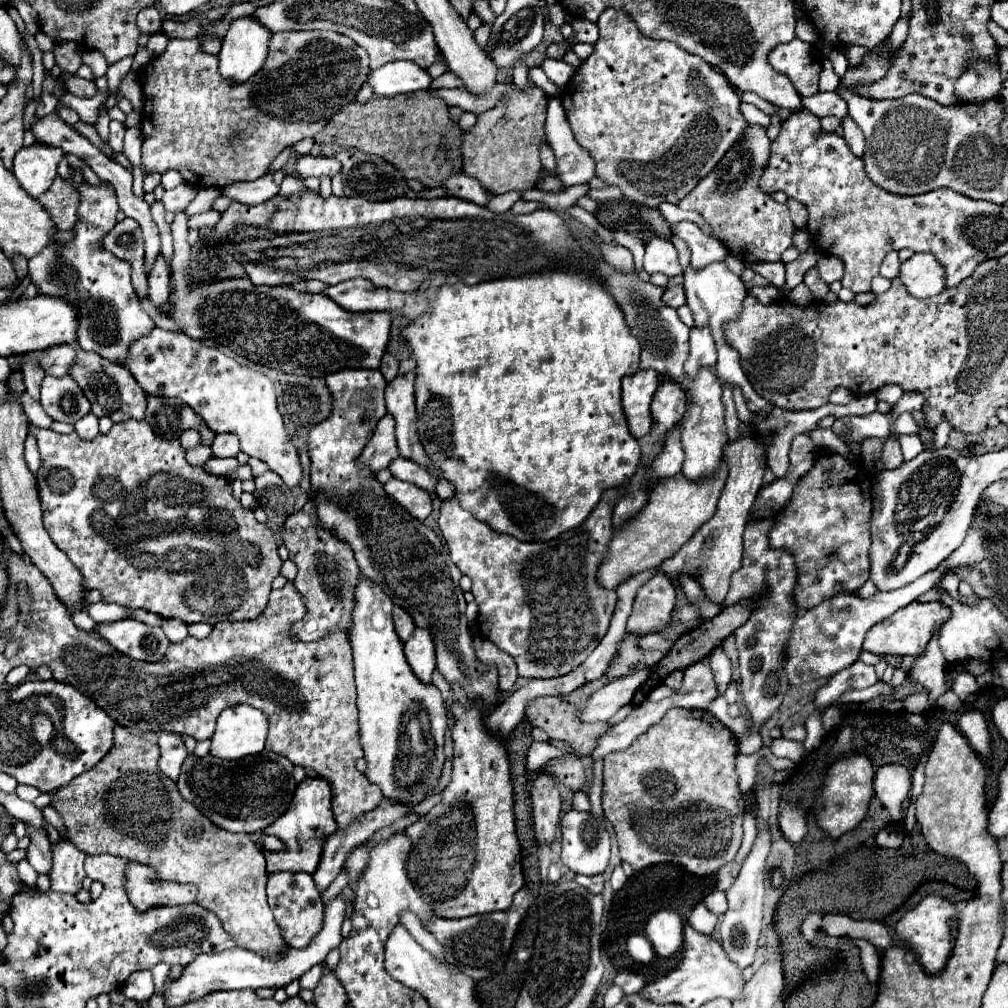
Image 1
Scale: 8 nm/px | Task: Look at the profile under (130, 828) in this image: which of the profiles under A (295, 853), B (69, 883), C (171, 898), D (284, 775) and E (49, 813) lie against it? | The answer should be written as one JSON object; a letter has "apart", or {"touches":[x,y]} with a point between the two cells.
{"A":{"touches":[265,861]},"B":{"touches":[75,846]},"C":{"touches":[167,880]},"D":{"touches":[204,814]},"E":{"touches":[62,819]}}

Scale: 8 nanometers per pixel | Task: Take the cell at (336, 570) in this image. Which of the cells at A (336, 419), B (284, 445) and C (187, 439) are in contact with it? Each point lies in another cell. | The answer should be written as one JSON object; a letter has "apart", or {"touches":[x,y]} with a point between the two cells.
{"A":{"touches":[335,536]},"B":"apart","C":"apart"}

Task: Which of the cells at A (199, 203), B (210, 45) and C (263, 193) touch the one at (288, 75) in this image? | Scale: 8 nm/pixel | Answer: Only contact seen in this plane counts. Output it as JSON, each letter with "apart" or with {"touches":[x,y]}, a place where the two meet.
{"A":{"touches":[210,186]},"B":{"touches":[205,52]},"C":{"touches":[243,180]}}

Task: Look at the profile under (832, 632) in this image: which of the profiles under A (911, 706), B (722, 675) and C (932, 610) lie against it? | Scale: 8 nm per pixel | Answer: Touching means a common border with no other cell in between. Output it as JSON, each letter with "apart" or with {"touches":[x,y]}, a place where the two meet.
{"A":"apart","B":"apart","C":{"touches":[884,618]}}

